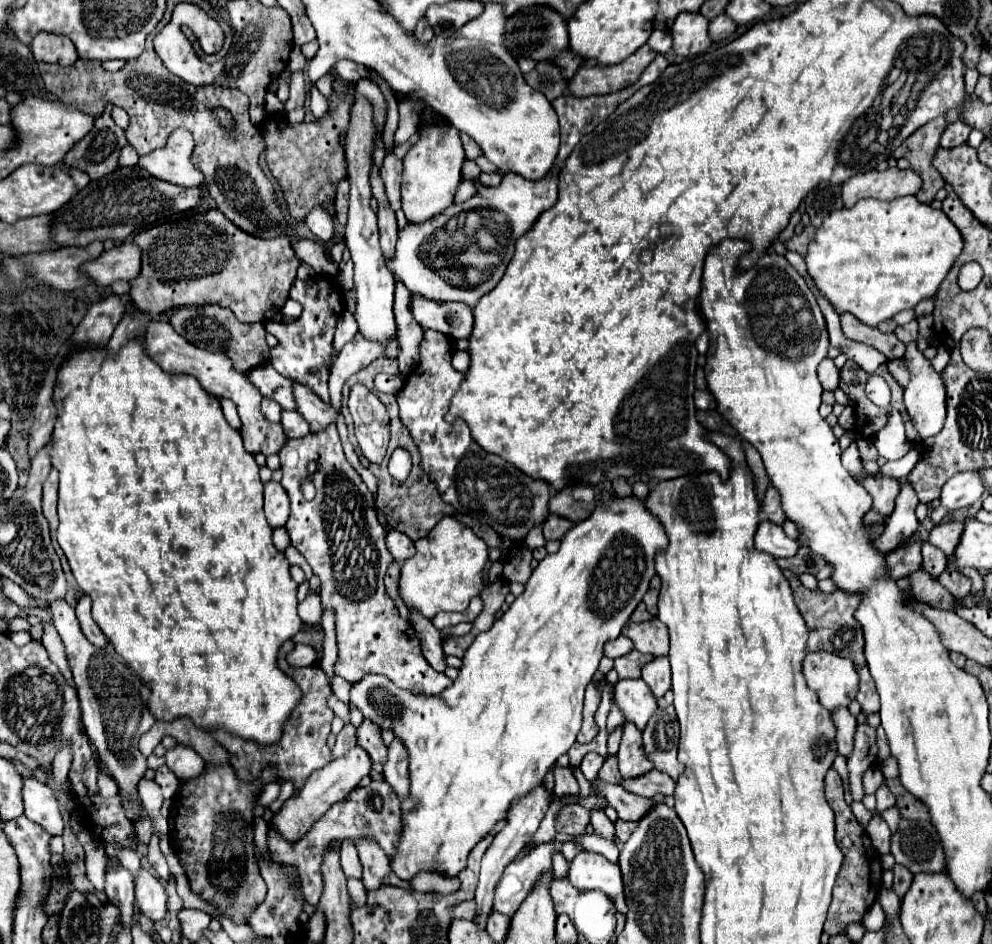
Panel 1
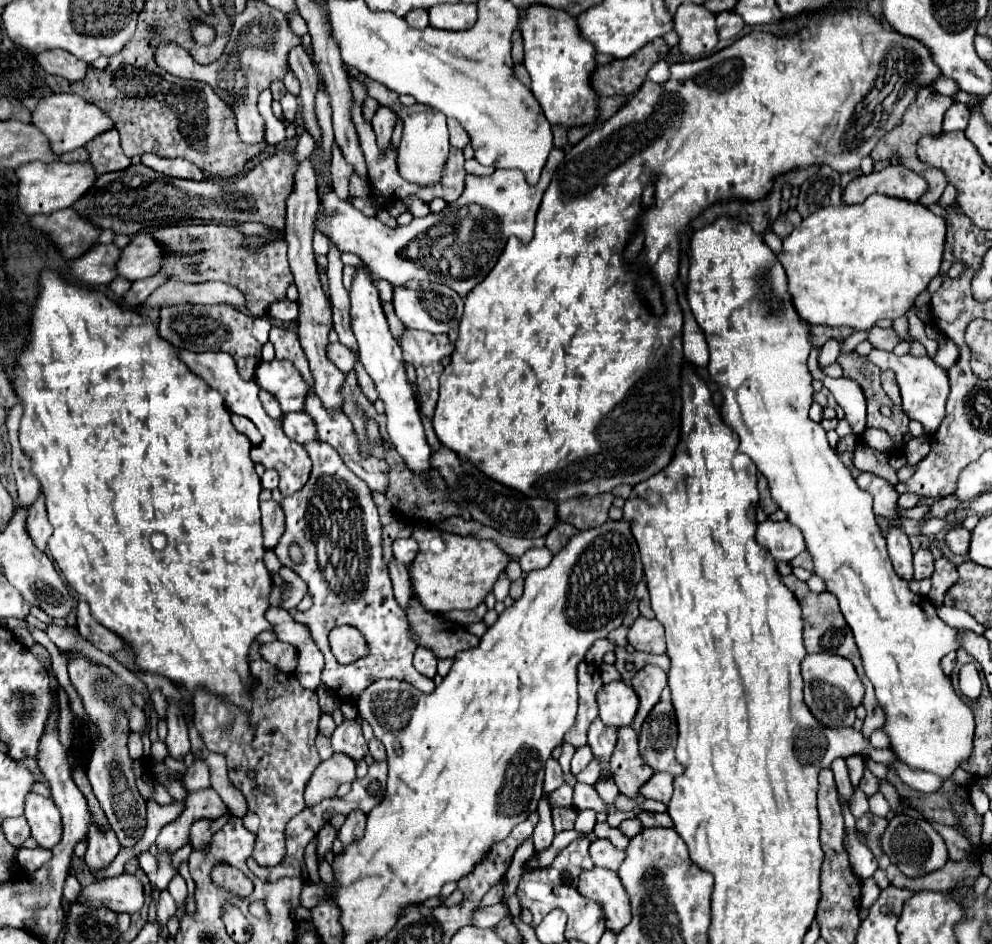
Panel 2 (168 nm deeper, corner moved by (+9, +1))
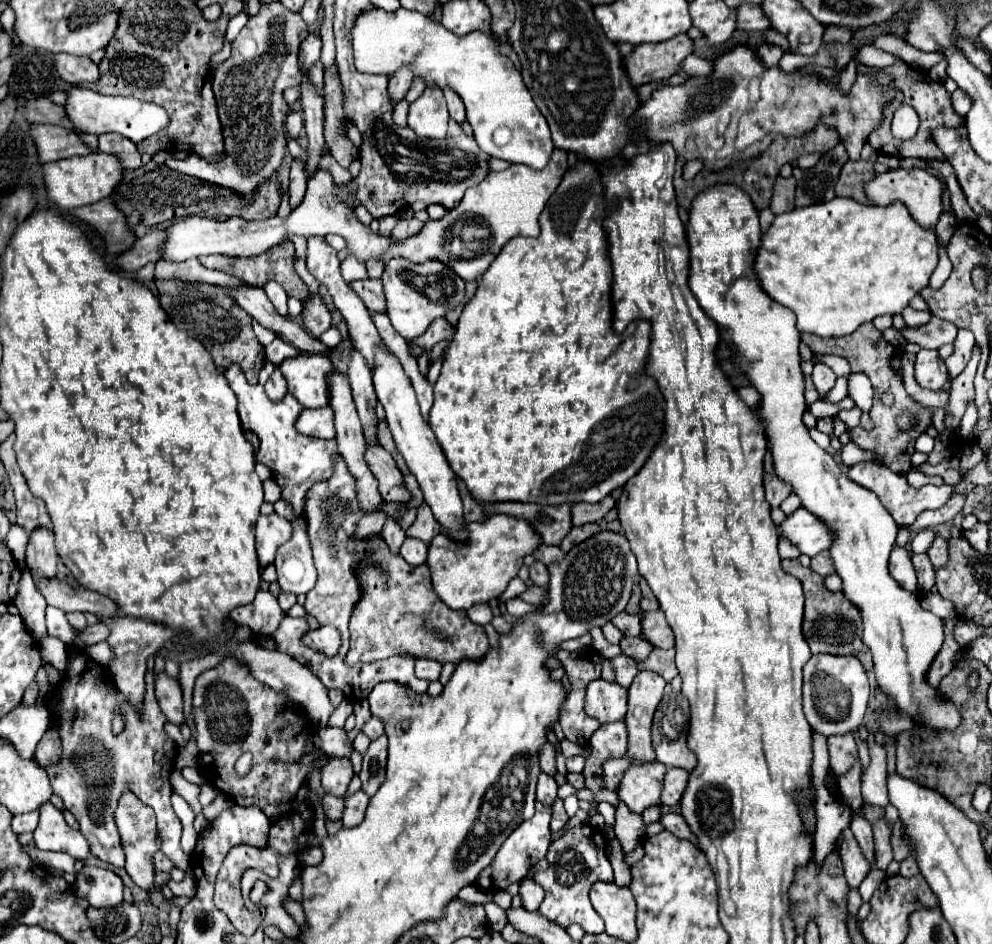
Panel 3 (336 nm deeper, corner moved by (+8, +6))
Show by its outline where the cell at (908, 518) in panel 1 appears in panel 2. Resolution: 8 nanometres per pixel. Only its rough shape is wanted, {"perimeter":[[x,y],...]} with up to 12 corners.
{"perimeter":[[902,526],[888,528],[886,546],[898,576],[912,578],[912,550]]}

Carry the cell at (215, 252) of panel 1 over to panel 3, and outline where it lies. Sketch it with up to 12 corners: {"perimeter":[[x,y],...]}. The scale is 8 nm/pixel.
{"perimeter":[[293,243],[257,257],[199,257],[209,269],[253,287],[277,281],[287,297],[305,301],[307,285],[293,269]]}

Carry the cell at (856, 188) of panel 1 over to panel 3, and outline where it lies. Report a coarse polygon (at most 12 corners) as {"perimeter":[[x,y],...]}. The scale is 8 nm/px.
{"perimeter":[[923,169],[877,175],[865,193],[877,205],[901,201],[933,229],[943,211],[941,181]]}

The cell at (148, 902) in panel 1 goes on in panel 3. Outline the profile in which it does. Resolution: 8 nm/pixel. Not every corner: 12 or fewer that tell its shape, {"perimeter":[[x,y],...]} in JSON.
{"perimeter":[[85,865],[75,895],[93,907],[123,901],[123,881],[109,869]]}

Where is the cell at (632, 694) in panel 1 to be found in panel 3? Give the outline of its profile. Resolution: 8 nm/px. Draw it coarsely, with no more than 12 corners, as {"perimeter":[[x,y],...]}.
{"perimeter":[[595,679],[587,685],[585,713],[613,723],[627,713],[627,689]]}

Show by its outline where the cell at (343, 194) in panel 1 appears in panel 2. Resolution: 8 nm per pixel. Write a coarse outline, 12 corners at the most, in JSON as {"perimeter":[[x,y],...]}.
{"perimeter":[[338,146],[332,156],[334,194],[346,202],[350,166]]}

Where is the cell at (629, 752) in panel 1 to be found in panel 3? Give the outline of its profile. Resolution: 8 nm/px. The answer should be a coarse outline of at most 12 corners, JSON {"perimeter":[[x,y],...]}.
{"perimeter":[[667,767],[627,769],[617,795],[631,813],[661,805]]}

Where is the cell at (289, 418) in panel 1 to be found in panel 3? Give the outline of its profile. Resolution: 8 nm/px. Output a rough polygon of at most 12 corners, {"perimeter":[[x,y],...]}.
{"perimeter":[[303,409],[299,433],[333,439],[333,409]]}

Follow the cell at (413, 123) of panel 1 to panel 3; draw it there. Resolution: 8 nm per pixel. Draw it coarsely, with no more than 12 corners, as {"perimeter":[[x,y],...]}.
{"perimeter":[[415,77],[405,99],[413,103],[425,89],[423,77]]}

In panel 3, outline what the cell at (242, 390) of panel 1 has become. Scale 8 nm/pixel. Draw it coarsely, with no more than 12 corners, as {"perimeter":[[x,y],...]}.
{"perimeter":[[237,365],[225,377],[257,461],[303,515],[305,493],[333,475],[337,441],[301,435],[291,393],[271,401]]}

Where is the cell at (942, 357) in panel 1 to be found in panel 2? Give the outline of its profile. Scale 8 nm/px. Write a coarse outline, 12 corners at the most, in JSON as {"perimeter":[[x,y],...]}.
{"perimeter":[[948,338],[938,342],[934,362],[948,370],[958,358],[958,348]]}

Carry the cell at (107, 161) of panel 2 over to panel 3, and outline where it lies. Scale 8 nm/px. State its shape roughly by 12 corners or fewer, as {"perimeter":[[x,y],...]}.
{"perimeter":[[117,133],[99,135],[99,151],[119,155],[125,169],[137,169],[137,145]]}

